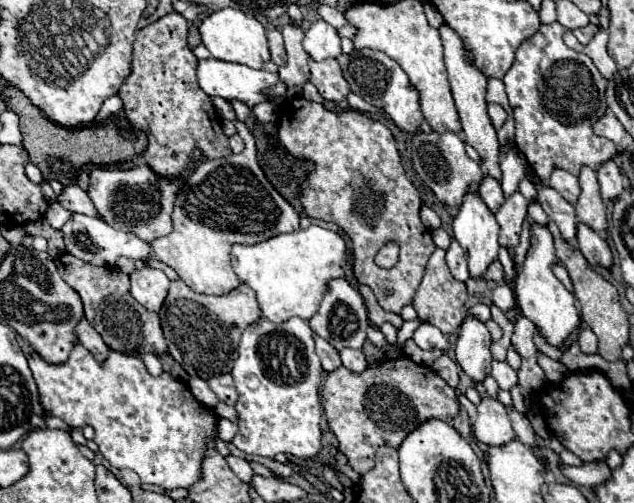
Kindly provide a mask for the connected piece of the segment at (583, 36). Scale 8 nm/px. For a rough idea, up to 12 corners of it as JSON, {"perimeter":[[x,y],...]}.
{"perimeter":[[588,26],[572,30],[580,44],[588,44],[598,32],[598,26]]}

